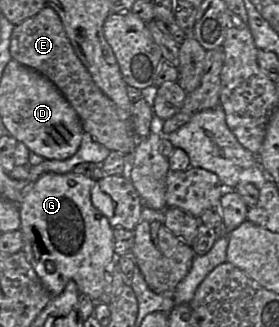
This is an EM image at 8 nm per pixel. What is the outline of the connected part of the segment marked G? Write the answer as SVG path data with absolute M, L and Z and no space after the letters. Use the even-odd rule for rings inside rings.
M47 172L31 183L20 204L20 230L22 250L51 297L58 296L69 280L73 280L80 293L99 301L108 282L108 268L116 259L113 227L91 202L91 177L74 172L58 174ZM37 238L44 245L40 259L35 259L33 246ZM53 261L55 270L46 270L45 263Z

